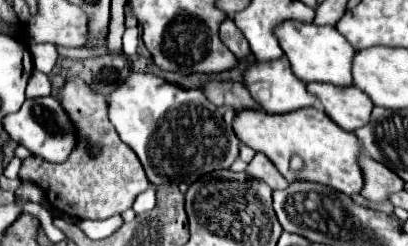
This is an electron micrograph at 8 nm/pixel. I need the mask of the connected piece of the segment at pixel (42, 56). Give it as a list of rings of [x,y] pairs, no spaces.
[[[39,43],[39,45],[31,45],[31,55],[33,55],[35,69],[39,69],[43,73],[49,73],[55,65],[57,49],[51,43]]]

